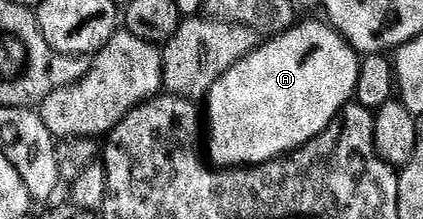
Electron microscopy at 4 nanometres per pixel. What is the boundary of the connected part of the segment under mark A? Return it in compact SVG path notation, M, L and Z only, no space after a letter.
M307 21L304 25L303 22L296 24L295 28L279 37L264 40L259 48L254 49L248 57L241 59L233 67L229 67L229 71L225 71L225 75L221 75L221 79L217 79L217 83L213 83L213 87L207 92L205 98L205 104L207 104L207 109L205 105L205 153L212 166L246 167L248 165L263 165L266 161L274 161L276 157L293 153L317 135L321 135L321 131L325 131L329 127L329 123L334 121L337 114L354 98L357 75L359 74L359 62L361 60L360 54L352 49L347 44L347 40L335 32L330 24L320 21Z

